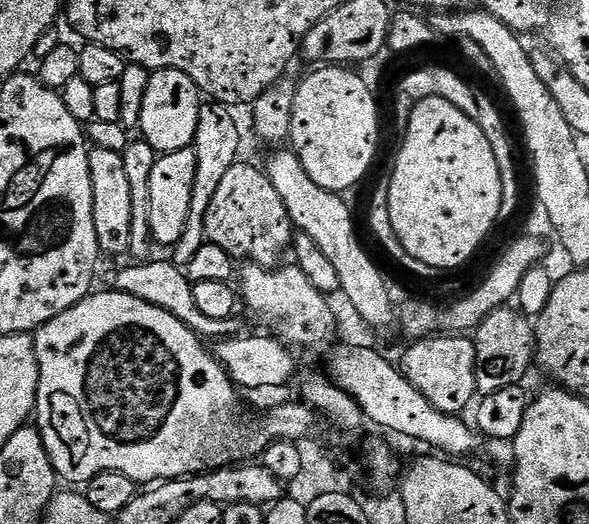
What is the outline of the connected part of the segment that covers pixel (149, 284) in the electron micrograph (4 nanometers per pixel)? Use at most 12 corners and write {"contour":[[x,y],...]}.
{"contour":[[144,259],[115,288],[170,311],[197,337],[227,339],[239,320],[210,319],[181,266]]}

